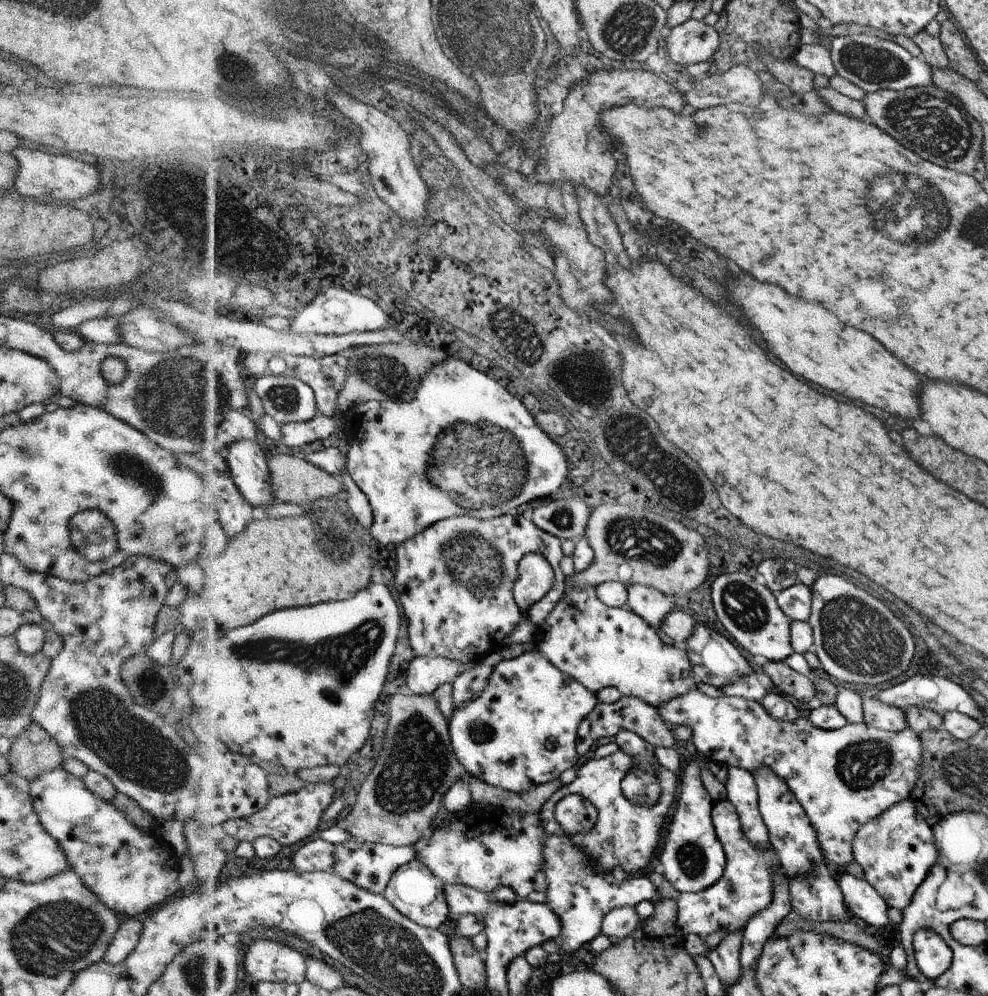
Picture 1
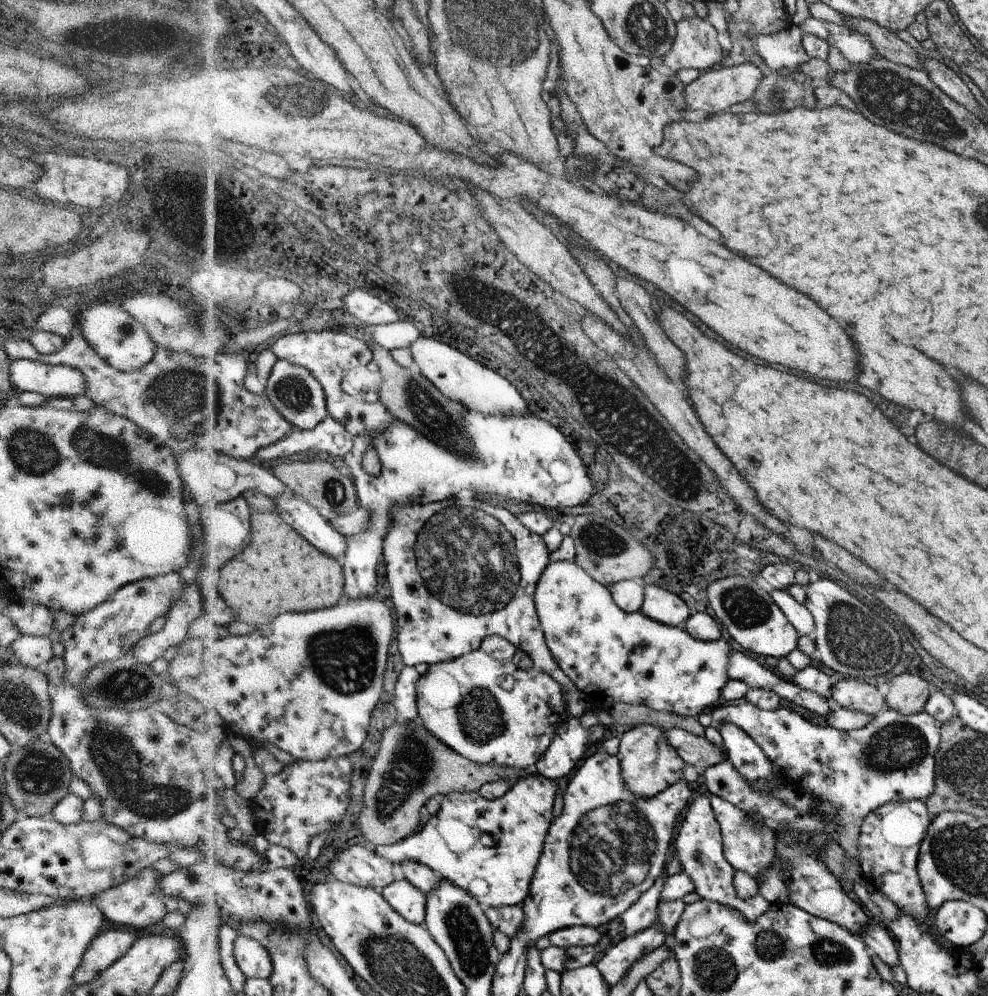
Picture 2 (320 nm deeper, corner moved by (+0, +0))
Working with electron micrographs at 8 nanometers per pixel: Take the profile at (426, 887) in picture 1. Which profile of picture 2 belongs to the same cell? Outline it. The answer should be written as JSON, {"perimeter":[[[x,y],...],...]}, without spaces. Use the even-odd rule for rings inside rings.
{"perimeter":[[[408,879],[394,881],[383,890],[383,895],[411,923],[426,925],[429,896]]]}

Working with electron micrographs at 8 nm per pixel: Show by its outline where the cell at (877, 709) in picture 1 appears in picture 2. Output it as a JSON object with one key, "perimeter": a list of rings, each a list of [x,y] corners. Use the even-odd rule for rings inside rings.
{"perimeter":[[[853,678],[836,680],[835,685],[831,688],[831,700],[838,707],[874,716],[886,703],[878,688],[861,679]]]}

